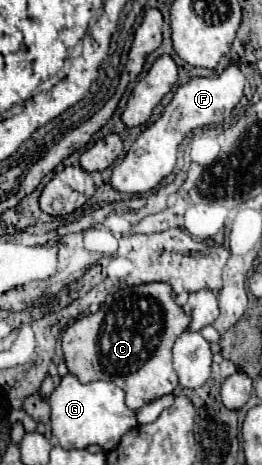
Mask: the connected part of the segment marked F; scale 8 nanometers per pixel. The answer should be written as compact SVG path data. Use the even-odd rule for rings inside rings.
M230 64L218 76L192 78L186 84L178 86L178 90L174 92L174 98L164 106L162 116L136 138L136 142L126 152L124 160L120 160L118 166L112 168L112 178L110 178L112 186L126 194L152 190L162 178L166 178L174 170L176 152L178 152L178 144L182 142L182 138L198 126L218 124L224 118L228 118L234 106L242 98L244 84L246 84L246 78L240 66Z

